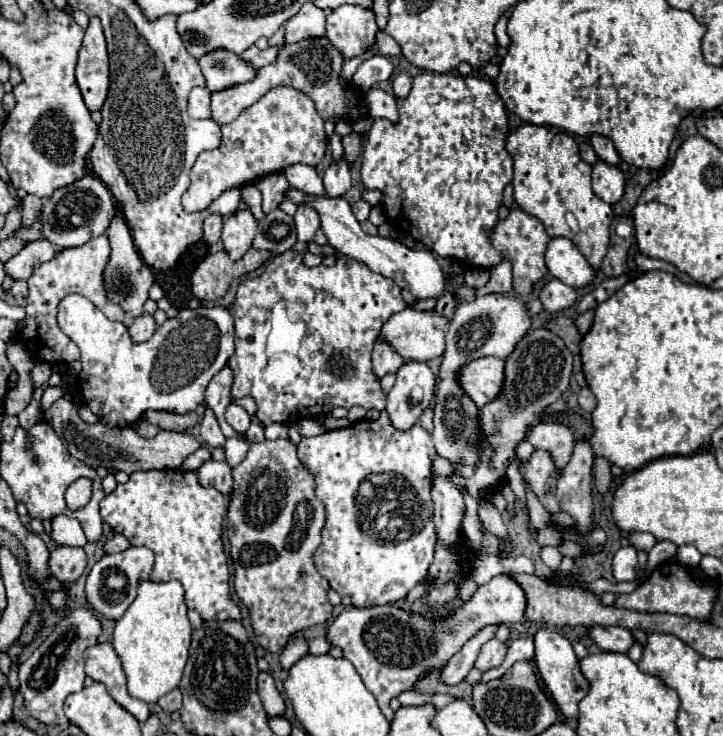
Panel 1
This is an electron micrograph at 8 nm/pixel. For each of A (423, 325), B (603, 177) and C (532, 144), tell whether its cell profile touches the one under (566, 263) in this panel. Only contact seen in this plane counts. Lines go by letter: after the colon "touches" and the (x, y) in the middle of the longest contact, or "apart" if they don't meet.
A: apart
B: apart
C: touches (578, 250)

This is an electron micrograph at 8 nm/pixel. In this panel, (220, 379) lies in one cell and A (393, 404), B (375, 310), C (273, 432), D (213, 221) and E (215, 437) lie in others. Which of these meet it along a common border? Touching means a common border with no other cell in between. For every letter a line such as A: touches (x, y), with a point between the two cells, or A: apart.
A: apart
B: touches (232, 381)
C: apart
D: apart
E: touches (217, 420)

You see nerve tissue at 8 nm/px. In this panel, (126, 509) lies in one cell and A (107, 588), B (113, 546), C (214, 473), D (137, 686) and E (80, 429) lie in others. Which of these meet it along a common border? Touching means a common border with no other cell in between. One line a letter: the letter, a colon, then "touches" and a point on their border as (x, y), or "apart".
A: touches (153, 556)
B: touches (125, 537)
C: touches (209, 486)
D: touches (176, 580)
E: touches (154, 469)

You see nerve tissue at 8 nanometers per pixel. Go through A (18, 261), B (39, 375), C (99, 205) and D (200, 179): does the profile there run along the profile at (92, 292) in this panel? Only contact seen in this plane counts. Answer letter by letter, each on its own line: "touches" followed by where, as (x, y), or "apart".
A: touches (40, 264)
B: touches (44, 361)
C: touches (82, 243)
D: apart

